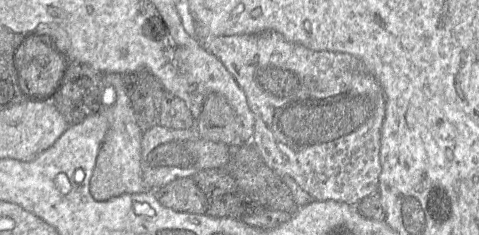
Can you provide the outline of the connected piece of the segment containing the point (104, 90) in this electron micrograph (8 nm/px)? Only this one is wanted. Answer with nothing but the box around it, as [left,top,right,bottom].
[89,73,153,202]

